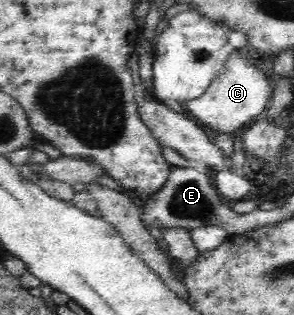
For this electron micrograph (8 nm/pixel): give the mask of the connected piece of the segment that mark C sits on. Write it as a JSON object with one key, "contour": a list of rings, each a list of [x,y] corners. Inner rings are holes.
{"contour":[[[232,50],[222,72],[213,80],[199,98],[187,100],[186,109],[200,122],[217,129],[221,133],[231,133],[241,129],[247,122],[257,118],[271,98],[272,91],[263,66],[256,61],[249,50]]]}

